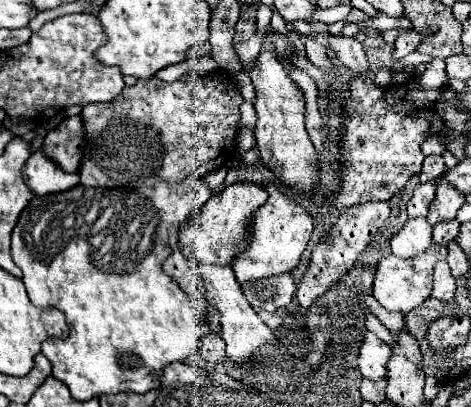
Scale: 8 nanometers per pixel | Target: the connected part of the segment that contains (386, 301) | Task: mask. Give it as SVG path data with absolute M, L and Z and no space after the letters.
M432 244L430 248L419 257L411 260L403 260L389 254L379 260L375 280L373 280L373 298L387 310L391 312L403 312L407 314L411 308L423 304L431 296L433 288L433 266L439 260L445 260L447 257L447 248L441 244Z

